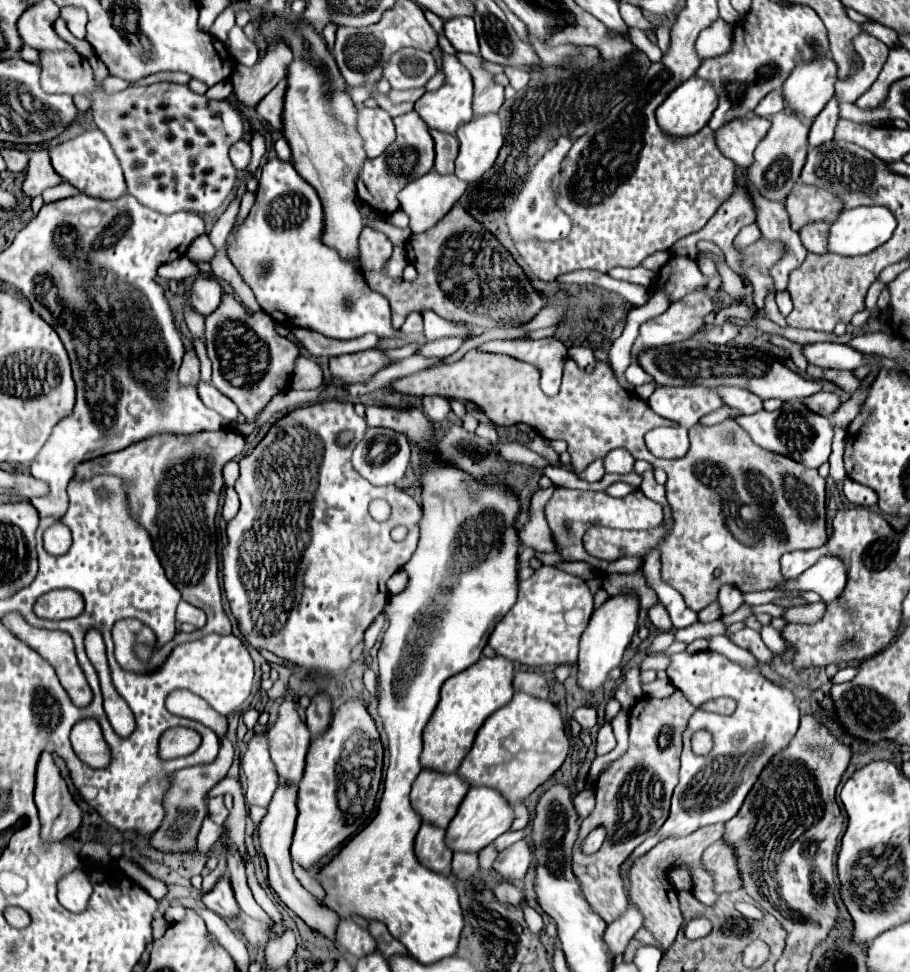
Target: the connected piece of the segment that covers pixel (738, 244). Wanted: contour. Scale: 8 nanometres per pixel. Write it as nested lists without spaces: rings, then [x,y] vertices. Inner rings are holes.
[[[749,224],[745,226],[733,240],[735,248],[747,248],[751,242],[755,242],[757,238],[761,238],[761,230],[757,228],[757,224]]]

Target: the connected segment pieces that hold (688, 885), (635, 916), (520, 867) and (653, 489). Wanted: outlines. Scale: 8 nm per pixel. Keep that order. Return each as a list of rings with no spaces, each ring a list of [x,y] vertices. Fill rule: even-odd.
[[[681,866],[681,868],[673,868],[669,872],[669,882],[675,886],[677,884],[677,890],[691,890],[693,888],[693,880],[691,880],[691,872],[689,868]]]
[[[629,902],[627,912],[625,912],[621,918],[617,918],[615,922],[607,924],[605,944],[609,944],[609,950],[611,950],[615,956],[619,956],[619,954],[625,952],[629,940],[631,940],[631,938],[635,936],[635,932],[641,928],[641,924],[643,924],[641,920],[643,920],[641,912]]]
[[[519,840],[507,850],[497,854],[497,860],[493,862],[493,870],[497,870],[509,882],[523,880],[525,872],[531,866],[531,860],[533,860],[533,854],[531,854],[529,840]]]
[[[649,470],[649,472],[643,474],[641,492],[643,492],[645,496],[649,496],[651,500],[655,500],[655,502],[659,502],[659,504],[663,506],[663,510],[665,510],[665,524],[667,524],[667,528],[671,528],[671,510],[669,510],[667,500],[665,500],[665,488],[659,486],[659,484],[655,482],[655,478],[653,478],[653,470]]]

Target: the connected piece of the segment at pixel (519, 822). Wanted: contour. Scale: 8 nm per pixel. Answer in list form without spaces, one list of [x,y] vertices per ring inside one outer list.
[[[515,804],[515,806],[513,806],[513,812],[515,812],[515,820],[513,820],[513,824],[511,824],[511,830],[521,830],[521,828],[525,828],[527,822],[529,822],[529,812],[527,812],[527,808],[525,808],[523,804]]]

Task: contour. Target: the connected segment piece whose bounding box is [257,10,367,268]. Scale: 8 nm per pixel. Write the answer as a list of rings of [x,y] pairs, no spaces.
[[[257,10],[259,30],[265,36],[267,44],[285,42],[289,44],[289,50],[293,52],[293,60],[287,68],[287,92],[285,92],[285,128],[281,128],[283,138],[289,142],[291,154],[293,154],[293,166],[295,170],[315,188],[317,196],[323,204],[323,244],[329,248],[335,248],[343,260],[351,262],[359,268],[359,234],[363,230],[363,218],[357,208],[357,176],[363,168],[363,162],[367,160],[363,140],[357,132],[357,108],[347,92],[347,84],[343,76],[337,70],[335,56],[327,48],[327,42],[323,34],[313,32],[311,24],[305,24],[305,18],[295,18],[293,14],[269,14]]]

